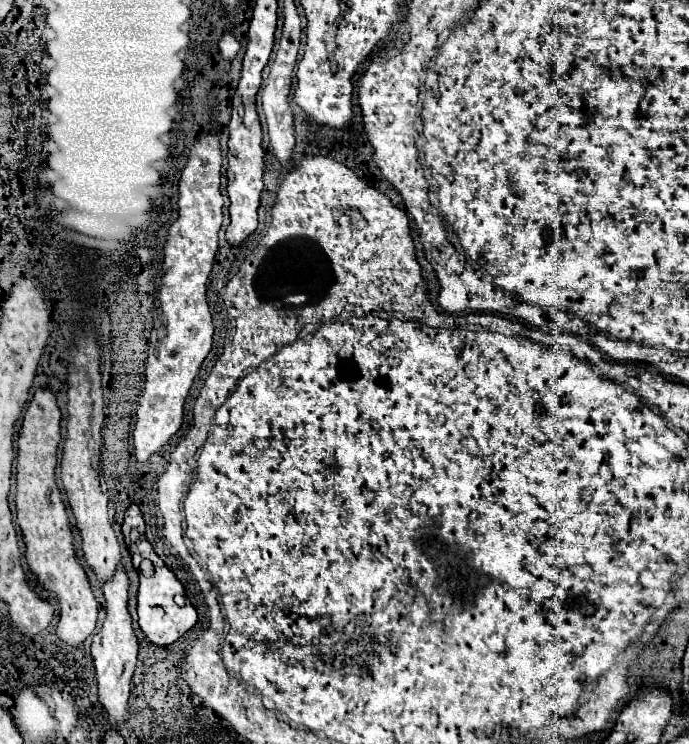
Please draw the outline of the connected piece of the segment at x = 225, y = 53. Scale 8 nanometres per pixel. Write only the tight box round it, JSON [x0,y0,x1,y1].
[219,32,241,62]

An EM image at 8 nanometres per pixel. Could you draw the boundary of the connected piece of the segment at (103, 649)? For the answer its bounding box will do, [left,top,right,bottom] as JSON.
[91,562,137,726]

